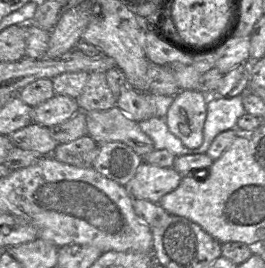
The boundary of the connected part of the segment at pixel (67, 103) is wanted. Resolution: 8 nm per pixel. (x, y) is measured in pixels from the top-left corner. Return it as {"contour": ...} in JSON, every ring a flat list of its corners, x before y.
{"contour":[[55,94,33,108,33,123,50,128,71,119,78,111,80,108,77,99]]}

